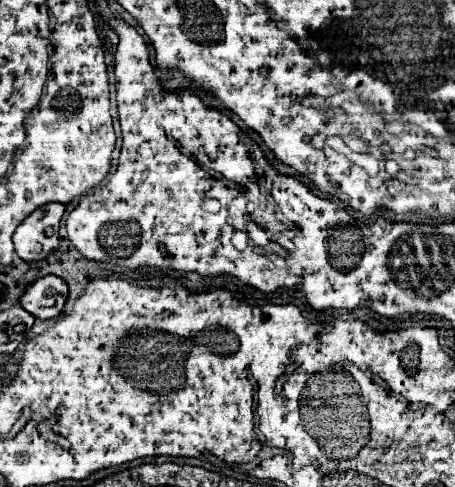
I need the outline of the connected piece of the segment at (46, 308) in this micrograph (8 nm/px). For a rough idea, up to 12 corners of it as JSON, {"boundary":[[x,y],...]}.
{"boundary":[[56,275],[34,281],[20,297],[36,319],[56,319],[68,285]]}

